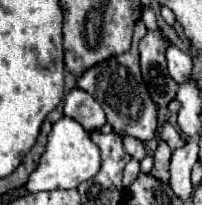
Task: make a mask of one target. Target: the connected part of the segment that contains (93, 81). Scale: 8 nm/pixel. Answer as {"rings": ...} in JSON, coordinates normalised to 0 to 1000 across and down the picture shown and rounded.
{"rings":[[[683,98],[673,137],[663,137],[653,234],[634,254],[614,254],[614,263],[554,273],[554,283],[535,283],[515,302],[485,302],[455,332],[436,332],[376,400],[386,429],[446,449],[495,498],[495,517],[525,546],[535,605],[554,605],[574,654],[594,654],[594,663],[644,654],[644,663],[663,663],[663,673],[683,673],[703,693],[762,673],[762,654],[772,654],[772,517],[743,488],[723,410],[703,400],[693,312],[683,312],[683,205],[723,156],[733,146],[723,146],[713,107]]]}

